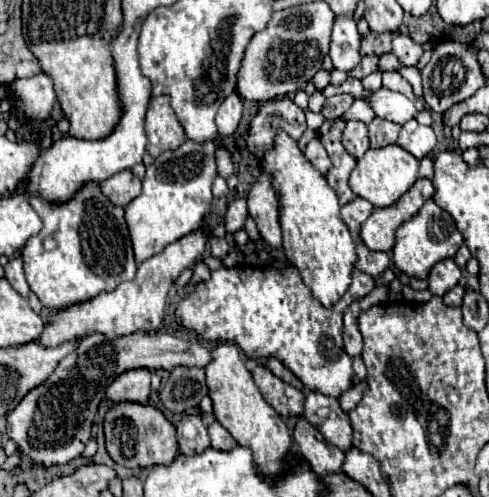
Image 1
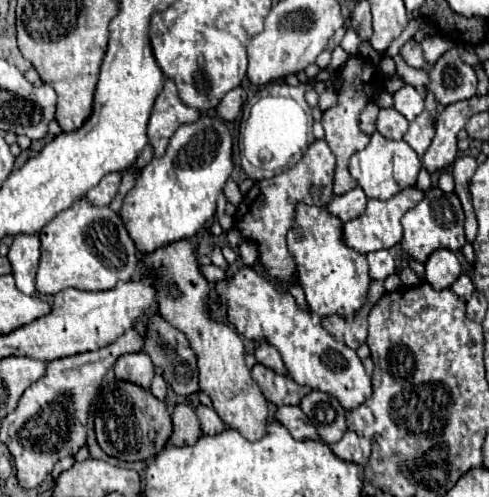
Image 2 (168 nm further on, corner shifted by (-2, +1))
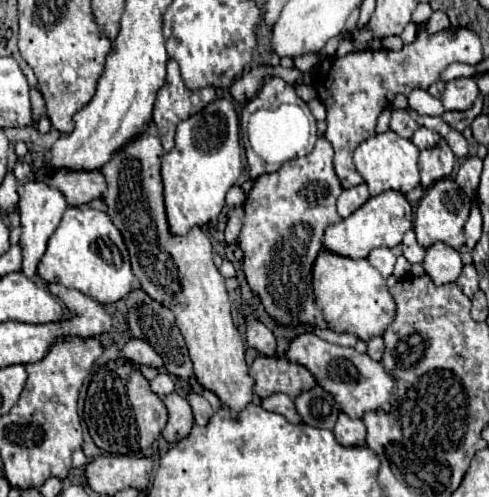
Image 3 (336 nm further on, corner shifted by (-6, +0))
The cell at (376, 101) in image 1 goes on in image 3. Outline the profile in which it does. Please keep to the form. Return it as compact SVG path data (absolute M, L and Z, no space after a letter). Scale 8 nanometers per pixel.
M413 90L409 94L409 108L413 108L417 114L427 114L427 116L441 116L443 104L433 98L427 90Z

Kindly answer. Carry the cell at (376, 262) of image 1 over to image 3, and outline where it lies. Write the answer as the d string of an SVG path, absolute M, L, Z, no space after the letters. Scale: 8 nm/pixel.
M375 248L369 256L367 256L369 264L375 266L383 278L389 278L393 274L393 268L395 268L395 256L389 248Z

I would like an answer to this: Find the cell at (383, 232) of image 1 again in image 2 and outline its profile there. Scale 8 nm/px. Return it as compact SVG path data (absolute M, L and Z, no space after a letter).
M417 187L403 189L387 201L369 199L363 215L343 223L343 243L363 255L367 255L371 251L379 251L379 249L391 249L393 245L397 245L401 241L401 223L399 223L401 217L405 215L405 211L415 207L421 199L423 199L423 191L419 191Z

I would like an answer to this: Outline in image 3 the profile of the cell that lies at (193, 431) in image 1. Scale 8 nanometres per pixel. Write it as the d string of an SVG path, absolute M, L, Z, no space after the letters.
M169 394L163 398L167 410L169 410L169 422L163 430L163 438L167 442L177 442L181 438L187 438L187 434L191 432L195 420L193 420L193 410L189 406L189 402L185 398L181 398L179 394Z

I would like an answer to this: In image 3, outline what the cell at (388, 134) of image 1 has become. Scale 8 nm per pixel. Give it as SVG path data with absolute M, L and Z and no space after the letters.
M393 110L393 112L391 112L391 124L389 124L389 128L391 128L395 134L403 136L403 138L411 138L413 132L415 132L419 126L417 126L417 122L407 114L407 110Z

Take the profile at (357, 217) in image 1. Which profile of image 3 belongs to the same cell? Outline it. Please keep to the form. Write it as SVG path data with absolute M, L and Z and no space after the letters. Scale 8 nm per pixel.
M359 184L355 188L343 190L341 196L337 198L337 212L341 218L351 216L357 208L361 208L369 200L369 190L365 184Z

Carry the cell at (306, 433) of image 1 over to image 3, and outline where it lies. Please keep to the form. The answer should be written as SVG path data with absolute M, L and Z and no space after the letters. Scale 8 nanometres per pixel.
M273 394L273 396L265 398L261 406L263 406L265 410L269 410L269 412L283 414L283 416L287 418L287 422L303 422L303 420L299 418L299 412L295 410L293 400L291 400L287 394Z

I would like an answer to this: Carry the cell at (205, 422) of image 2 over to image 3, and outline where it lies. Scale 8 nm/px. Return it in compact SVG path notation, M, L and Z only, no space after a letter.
M189 394L187 396L191 408L193 408L193 416L195 416L195 424L197 426L207 426L207 422L211 420L211 414L215 414L215 410L211 408L211 404L199 396L199 394Z

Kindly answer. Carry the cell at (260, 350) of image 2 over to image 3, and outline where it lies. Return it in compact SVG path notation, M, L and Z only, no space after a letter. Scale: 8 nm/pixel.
M247 316L247 344L249 348L255 348L263 356L273 356L273 358L279 356L275 350L277 344L273 332L253 316Z

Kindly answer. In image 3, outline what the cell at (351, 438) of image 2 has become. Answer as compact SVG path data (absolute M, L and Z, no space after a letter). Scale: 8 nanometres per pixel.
M339 414L333 430L341 446L365 446L365 426L361 420L351 420L347 414Z

